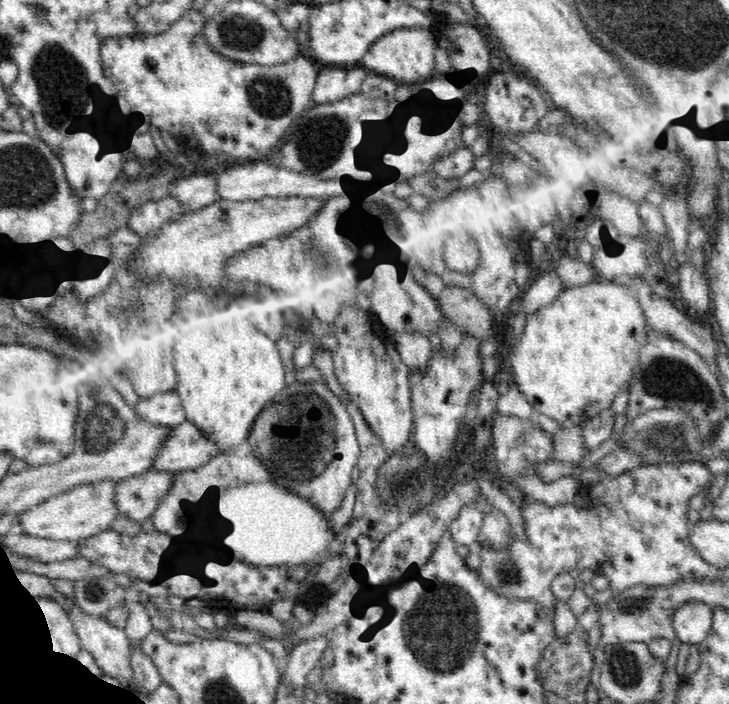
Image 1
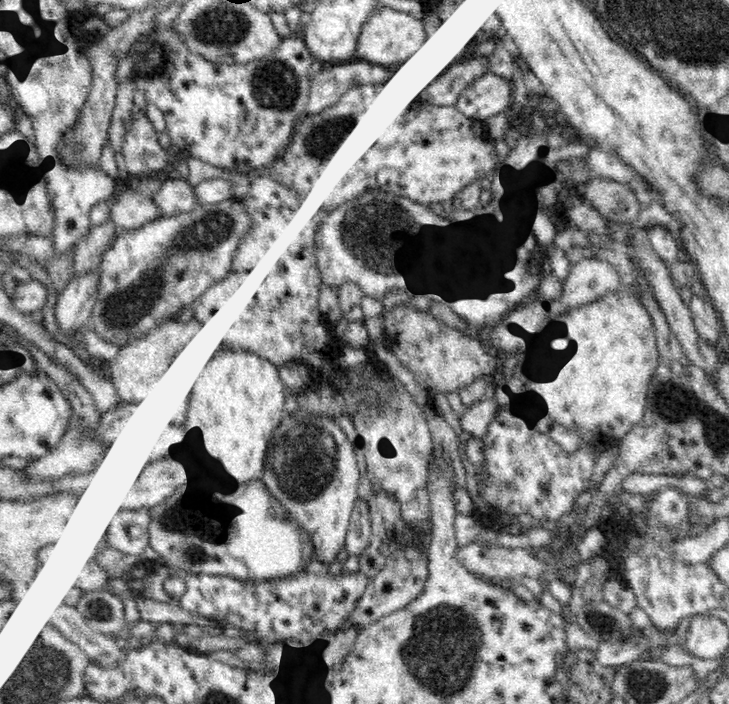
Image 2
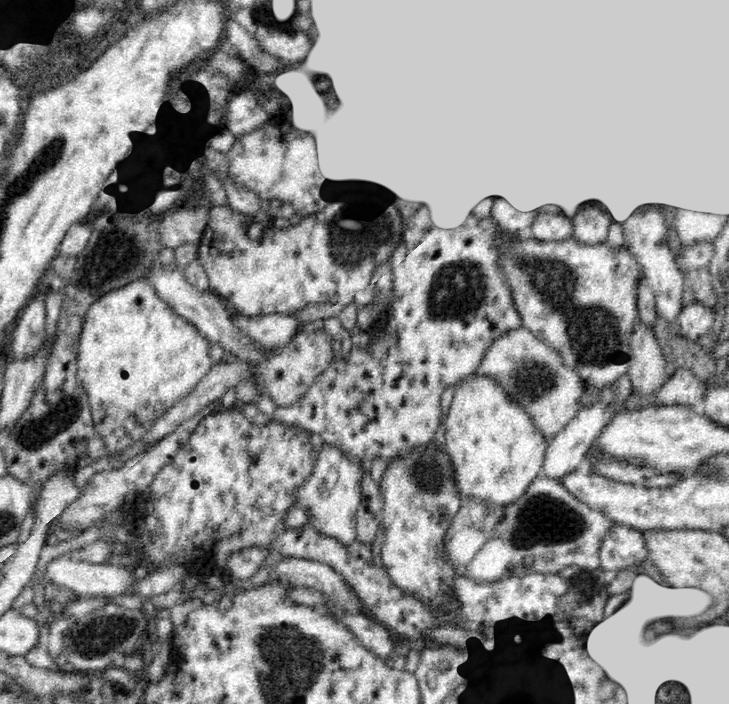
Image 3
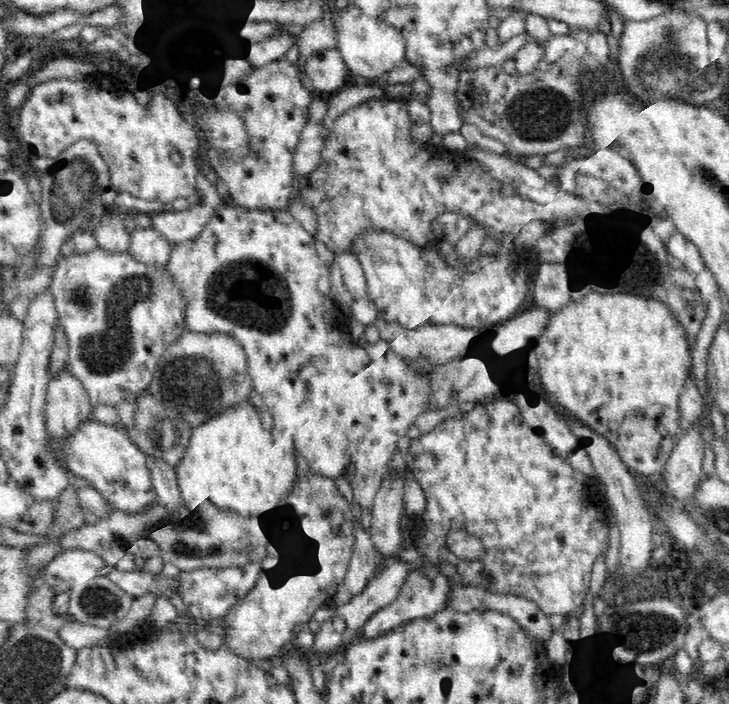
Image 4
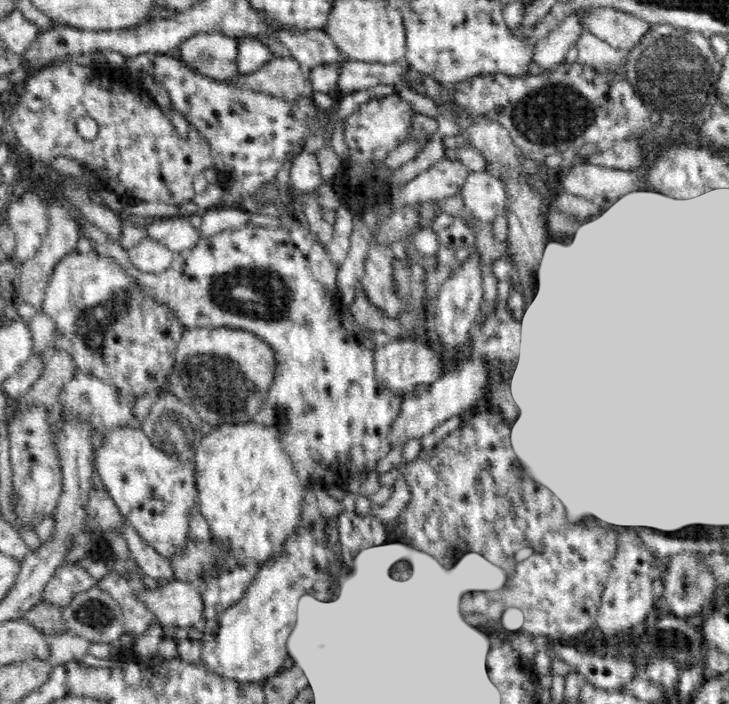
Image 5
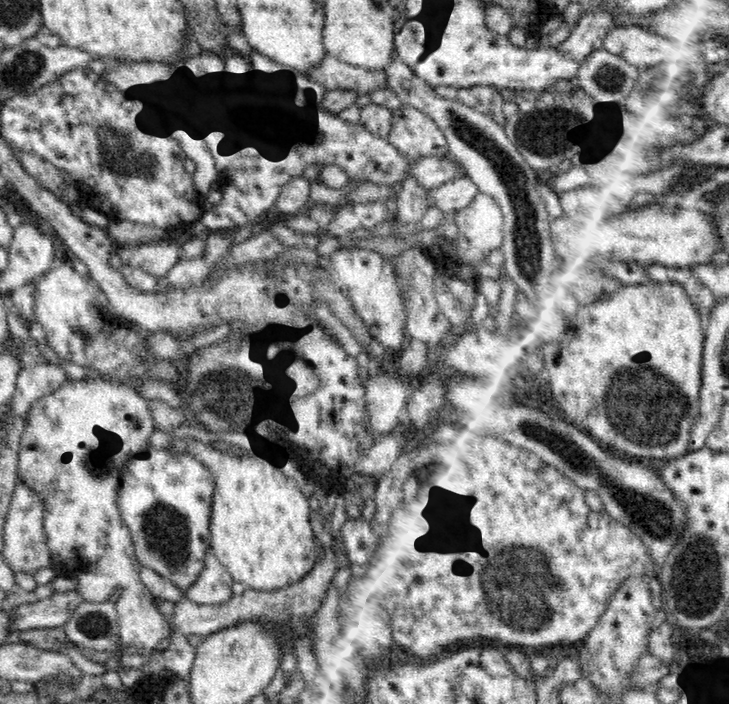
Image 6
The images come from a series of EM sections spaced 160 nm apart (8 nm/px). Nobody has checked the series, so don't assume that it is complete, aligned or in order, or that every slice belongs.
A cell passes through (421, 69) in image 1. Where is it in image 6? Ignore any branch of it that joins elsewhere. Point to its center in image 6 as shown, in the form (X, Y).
(355, 31)

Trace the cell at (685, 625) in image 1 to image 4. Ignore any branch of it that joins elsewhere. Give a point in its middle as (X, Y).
(725, 619)

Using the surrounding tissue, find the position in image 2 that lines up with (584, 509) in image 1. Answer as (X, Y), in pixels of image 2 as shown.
(586, 519)

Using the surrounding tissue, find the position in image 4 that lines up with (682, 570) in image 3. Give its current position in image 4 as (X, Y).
(30, 571)

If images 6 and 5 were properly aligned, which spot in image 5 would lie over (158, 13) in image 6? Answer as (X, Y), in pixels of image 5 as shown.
(161, 8)

